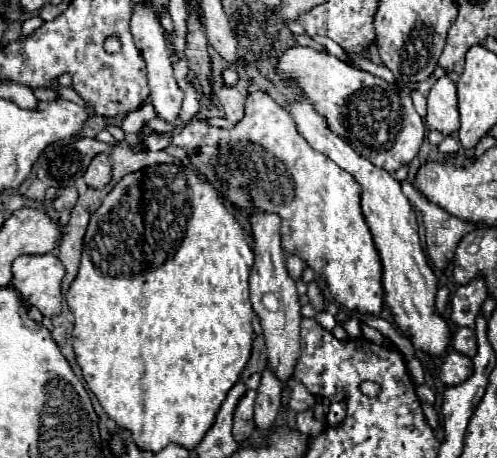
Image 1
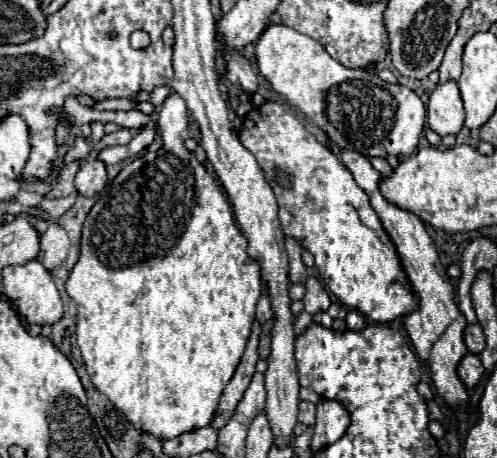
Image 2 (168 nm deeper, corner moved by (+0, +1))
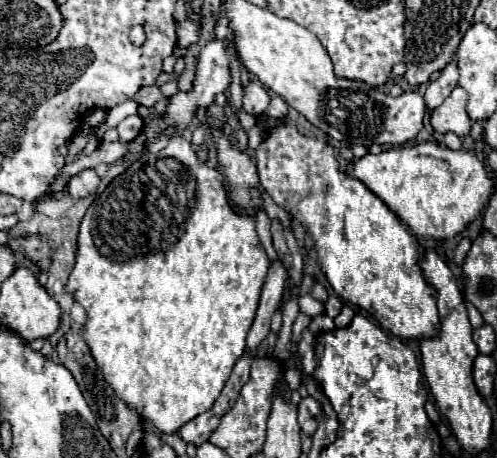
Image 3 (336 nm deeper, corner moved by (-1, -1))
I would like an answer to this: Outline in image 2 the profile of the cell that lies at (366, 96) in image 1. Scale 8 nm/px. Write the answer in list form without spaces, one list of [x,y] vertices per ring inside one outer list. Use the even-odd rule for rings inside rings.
[[[272,23],[260,35],[256,59],[272,89],[306,113],[342,149],[356,149],[366,157],[408,157],[416,151],[426,111],[412,89],[400,83],[390,85],[372,71],[340,65],[318,41],[286,25]],[[328,99],[330,107],[338,109],[338,115],[328,115]]]

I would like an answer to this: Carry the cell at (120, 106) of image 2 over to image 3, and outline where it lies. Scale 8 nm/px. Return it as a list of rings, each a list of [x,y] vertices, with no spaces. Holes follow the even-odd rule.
[[[149,85],[149,87],[141,87],[141,91],[133,97],[139,105],[147,105],[147,107],[153,107],[157,101],[163,99],[161,95],[161,87],[159,85]]]

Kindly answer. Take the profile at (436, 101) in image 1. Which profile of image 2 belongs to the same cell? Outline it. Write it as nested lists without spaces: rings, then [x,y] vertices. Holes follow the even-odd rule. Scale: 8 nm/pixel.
[[[456,81],[438,83],[430,91],[428,103],[428,125],[438,135],[458,133],[464,125],[464,107]]]

